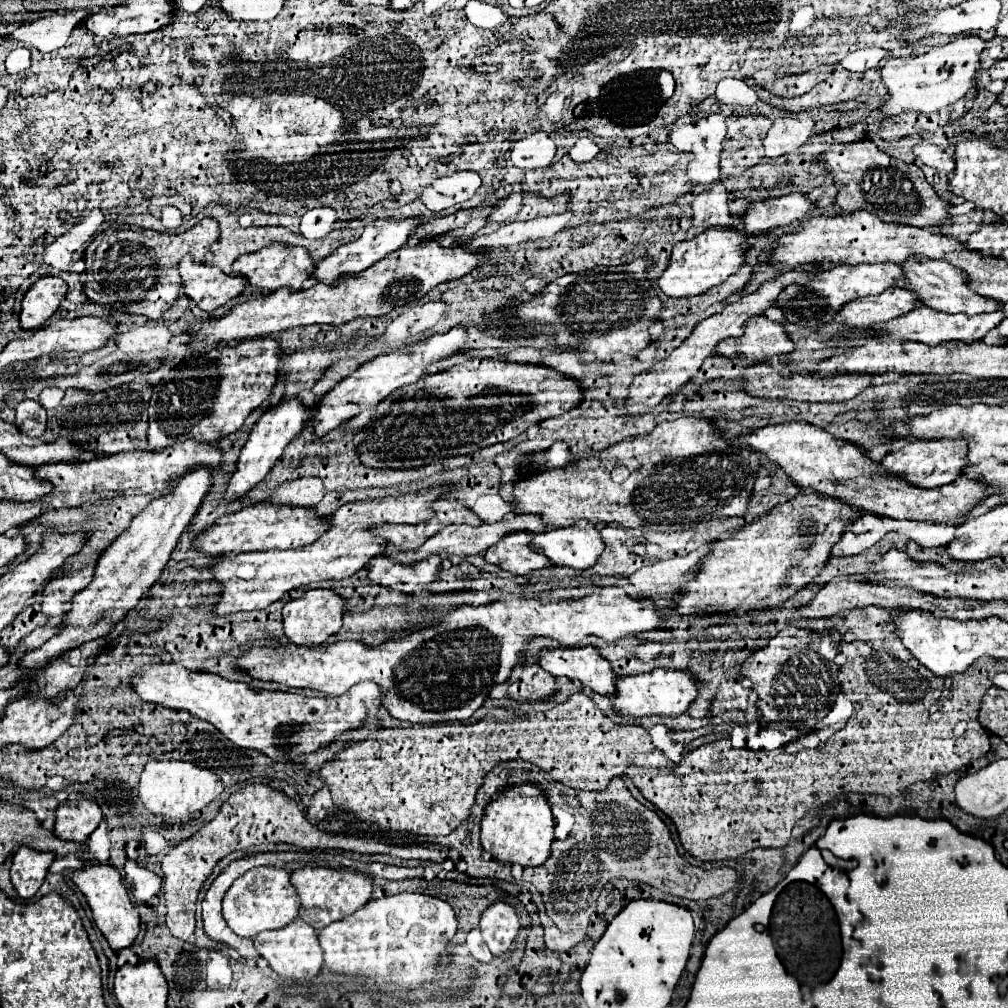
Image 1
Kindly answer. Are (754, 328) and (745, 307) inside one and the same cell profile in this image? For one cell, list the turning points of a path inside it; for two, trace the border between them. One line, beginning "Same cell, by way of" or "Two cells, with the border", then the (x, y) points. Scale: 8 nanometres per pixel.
Two cells, with the border (715, 354), (716, 346), (722, 340), (742, 336), (743, 323), (746, 323), (747, 319), (755, 315), (762, 315)

